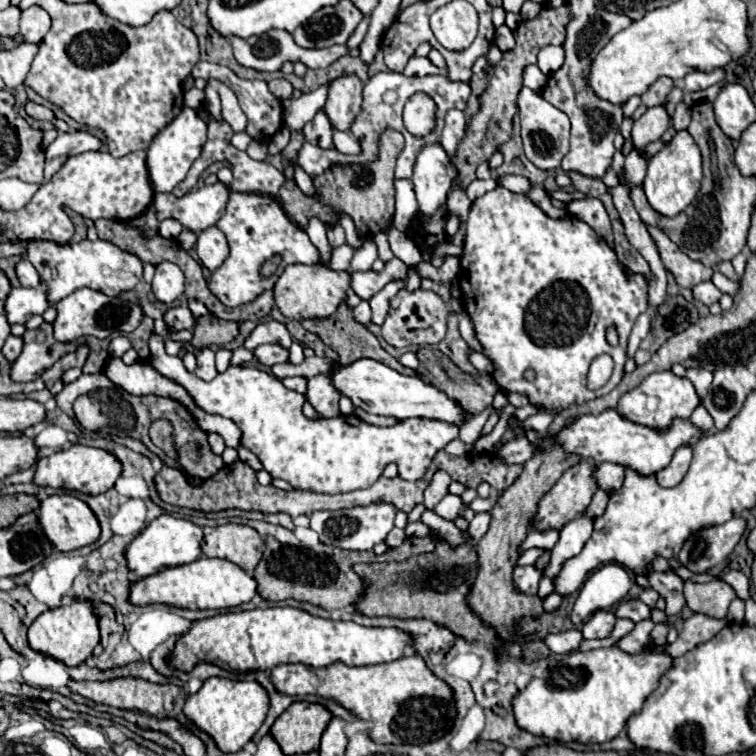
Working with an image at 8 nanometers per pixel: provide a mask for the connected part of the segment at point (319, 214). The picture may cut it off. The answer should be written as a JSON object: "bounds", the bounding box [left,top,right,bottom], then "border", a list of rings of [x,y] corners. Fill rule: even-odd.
{"bounds":[276,129,404,239],"border":[[[388,129],[380,137],[380,155],[378,161],[370,165],[356,165],[344,169],[332,169],[314,179],[316,195],[304,195],[292,179],[286,179],[276,201],[282,205],[286,215],[300,227],[306,229],[312,217],[320,219],[324,225],[334,225],[340,215],[350,215],[360,237],[372,239],[376,233],[386,231],[394,217],[394,167],[398,153],[404,149],[404,137],[394,129]],[[282,195],[282,197],[280,197]]]}

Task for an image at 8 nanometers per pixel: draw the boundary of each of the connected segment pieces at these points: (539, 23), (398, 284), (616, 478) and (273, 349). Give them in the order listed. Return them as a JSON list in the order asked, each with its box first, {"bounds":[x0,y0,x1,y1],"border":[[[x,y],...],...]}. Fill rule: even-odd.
[{"bounds":[456,5,570,187],"border":[[[568,5],[558,7],[558,9],[544,7],[536,19],[522,21],[518,25],[518,29],[514,31],[516,47],[512,51],[506,51],[502,61],[498,63],[488,89],[480,97],[480,113],[468,125],[468,137],[460,143],[460,149],[456,151],[456,167],[458,167],[456,183],[460,187],[466,187],[470,181],[476,179],[476,167],[480,165],[480,161],[488,159],[488,153],[490,153],[488,147],[492,147],[492,153],[494,153],[498,149],[498,145],[502,145],[504,141],[510,139],[512,117],[516,113],[516,99],[518,99],[520,85],[522,85],[522,69],[530,63],[536,63],[536,53],[544,45],[562,45],[564,43],[564,29],[566,29],[568,21],[570,21]]]},{"bounds":[370,279,406,325],"border":[[[396,279],[396,281],[390,281],[380,293],[376,293],[370,301],[370,307],[372,307],[372,323],[376,325],[382,325],[384,319],[386,319],[386,313],[388,313],[388,307],[390,307],[390,301],[396,297],[396,293],[406,285],[406,279]]]},{"bounds":[594,463,624,493],"border":[[[600,463],[594,467],[594,479],[598,489],[604,489],[606,493],[614,493],[624,483],[624,469],[620,465]]]},{"bounds":[254,345,288,367],"border":[[[258,345],[254,349],[254,359],[260,365],[272,367],[276,363],[286,363],[288,361],[288,351],[284,347],[280,347],[280,345]]]}]

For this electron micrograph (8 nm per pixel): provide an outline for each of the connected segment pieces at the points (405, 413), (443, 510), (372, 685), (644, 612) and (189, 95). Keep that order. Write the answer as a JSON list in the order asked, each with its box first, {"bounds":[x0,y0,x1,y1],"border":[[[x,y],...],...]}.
[{"bounds":[330,359,468,425],"border":[[[358,359],[350,365],[340,365],[336,361],[330,371],[332,385],[338,393],[348,397],[356,407],[374,413],[374,415],[388,415],[388,417],[398,417],[398,419],[410,419],[410,417],[426,417],[426,419],[440,419],[440,421],[452,421],[456,425],[462,425],[468,417],[456,405],[456,401],[448,399],[442,391],[436,387],[424,383],[420,377],[408,377],[400,375],[398,371],[386,367],[384,363],[376,359]]]},{"bounds":[434,495,474,521],"border":[[[446,495],[446,497],[440,501],[440,505],[436,505],[434,511],[436,511],[440,517],[448,519],[448,521],[452,521],[452,519],[458,517],[458,515],[466,517],[468,521],[472,521],[472,517],[474,517],[474,511],[466,509],[466,505],[462,503],[462,499],[460,499],[458,495]]]},{"bounds":[270,655,456,745],"border":[[[410,655],[400,657],[390,663],[378,663],[378,665],[366,665],[366,667],[348,667],[344,663],[334,663],[320,669],[310,669],[308,665],[278,665],[272,669],[270,679],[278,693],[282,695],[320,695],[324,699],[332,699],[344,709],[348,709],[352,715],[356,715],[362,721],[370,721],[370,739],[374,743],[412,743],[420,745],[426,741],[436,741],[442,735],[446,735],[456,719],[456,707],[452,699],[450,687],[428,673],[428,667],[424,665],[422,657]]]},{"bounds":[616,599,650,623],"border":[[[640,599],[638,601],[624,601],[624,603],[620,603],[616,617],[628,617],[634,623],[638,623],[642,619],[650,619],[650,607],[644,605]]]},{"bounds":[184,87,204,109],"border":[[[190,87],[190,89],[186,91],[186,95],[184,95],[184,103],[186,103],[188,107],[192,107],[192,109],[202,107],[202,105],[204,105],[204,91],[200,91],[200,89],[196,89],[196,87]]]}]

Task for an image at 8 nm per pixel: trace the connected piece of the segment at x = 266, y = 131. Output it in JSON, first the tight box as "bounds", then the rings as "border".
{"bounds":[192,61,282,141],"border":[[[198,61],[192,69],[192,77],[194,79],[198,77],[204,77],[204,79],[218,79],[222,81],[224,85],[228,85],[238,101],[240,101],[240,107],[242,111],[248,115],[248,127],[246,127],[246,133],[252,137],[252,139],[262,139],[262,141],[268,141],[272,139],[272,135],[282,127],[282,103],[278,97],[274,97],[268,89],[268,85],[264,81],[248,81],[248,79],[240,79],[232,69],[224,67],[224,65],[216,65],[216,63],[208,63],[208,61]]]}

